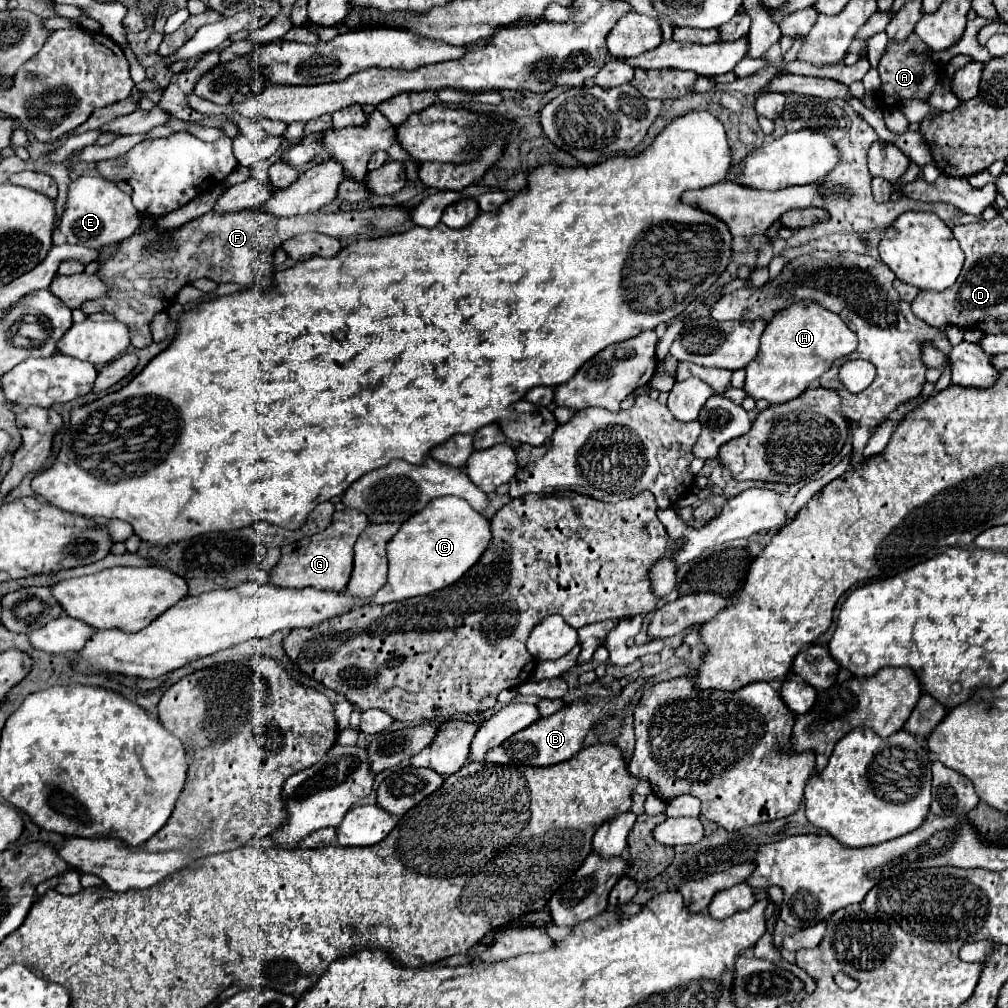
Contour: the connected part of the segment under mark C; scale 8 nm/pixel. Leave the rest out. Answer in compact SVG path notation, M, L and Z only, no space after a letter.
M456 496L436 498L422 512L406 520L388 542L388 582L370 602L398 602L430 594L454 584L470 566L478 562L490 544L490 522L482 518L466 500Z

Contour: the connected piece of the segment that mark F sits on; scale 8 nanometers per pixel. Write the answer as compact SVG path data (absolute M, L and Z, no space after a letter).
M392 206L364 210L364 212L334 212L322 214L312 212L294 218L274 218L262 210L242 210L236 214L204 214L186 226L170 232L162 232L156 226L142 234L122 240L116 256L102 262L98 276L110 286L104 298L90 300L82 304L84 314L108 312L114 314L118 322L124 322L132 330L132 346L146 348L152 344L150 322L152 316L162 310L162 296L174 300L178 290L192 284L198 278L210 278L216 284L234 282L242 288L260 286L262 290L272 290L274 286L274 250L282 242L294 238L300 232L320 232L334 238L346 238L360 230L360 226L374 224L376 228L392 228L404 224L408 212Z

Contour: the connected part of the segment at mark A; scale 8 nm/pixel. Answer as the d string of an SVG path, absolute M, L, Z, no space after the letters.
M910 34L910 38L904 44L888 42L886 54L882 56L882 60L878 64L878 72L880 72L880 78L882 78L882 88L876 96L878 96L878 102L886 108L892 108L892 106L896 106L896 104L900 104L902 100L908 100L908 98L928 100L934 84L942 78L942 66L940 64L924 60L922 56L912 54L912 50L922 52L922 50L928 50L928 46L916 34Z

